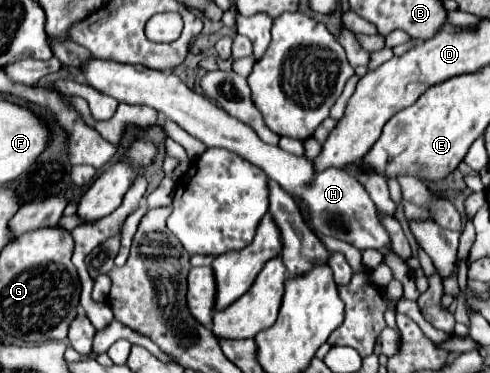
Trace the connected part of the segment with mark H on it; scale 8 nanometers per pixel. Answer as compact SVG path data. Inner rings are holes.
M92 59L90 65L82 69L82 73L86 75L88 85L118 99L120 103L154 107L158 113L176 121L184 131L200 139L206 147L232 149L240 157L264 169L266 175L272 181L276 181L288 195L298 197L306 205L310 215L310 225L316 233L342 239L360 251L384 249L390 245L388 233L384 233L384 227L378 221L374 201L370 199L366 189L356 181L356 177L352 177L352 173L336 167L316 171L314 163L308 161L306 157L296 157L280 147L264 143L250 125L234 119L224 109L214 105L208 97L188 89L178 75L154 71L144 65L124 65L124 63L102 61L102 59Z

